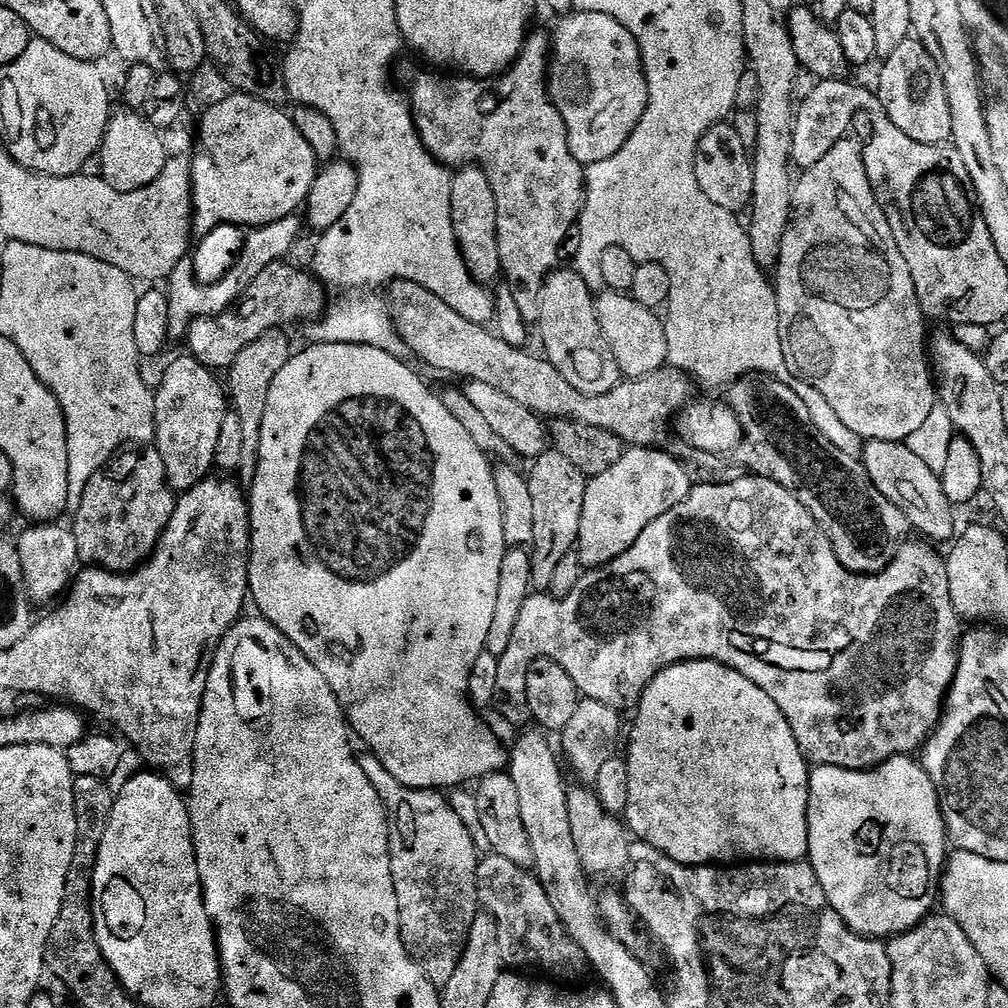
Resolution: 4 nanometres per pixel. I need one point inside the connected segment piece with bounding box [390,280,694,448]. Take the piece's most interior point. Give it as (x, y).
(638, 410)

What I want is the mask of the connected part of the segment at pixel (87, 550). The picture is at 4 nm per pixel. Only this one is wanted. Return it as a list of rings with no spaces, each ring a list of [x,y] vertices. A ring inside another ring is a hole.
[[[132,446],[127,450],[121,450],[107,464],[103,464],[98,470],[98,474],[94,474],[94,478],[90,478],[90,482],[86,482],[86,490],[82,494],[82,506],[78,506],[78,510],[71,517],[70,527],[74,534],[74,542],[78,542],[78,554],[81,561],[88,566],[103,566],[109,570],[132,570],[137,567],[155,549],[157,540],[166,530],[166,526],[170,522],[170,518],[176,509],[177,493],[168,485],[166,478],[166,465],[162,462],[162,454],[155,446]]]

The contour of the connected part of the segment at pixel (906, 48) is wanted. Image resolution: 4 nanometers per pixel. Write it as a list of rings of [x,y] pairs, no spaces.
[[[915,38],[903,40],[879,65],[881,84],[879,107],[894,122],[898,130],[909,141],[917,146],[925,144],[944,144],[952,135],[950,122],[950,102],[946,98],[944,83],[936,63],[930,58],[926,46],[922,46]]]

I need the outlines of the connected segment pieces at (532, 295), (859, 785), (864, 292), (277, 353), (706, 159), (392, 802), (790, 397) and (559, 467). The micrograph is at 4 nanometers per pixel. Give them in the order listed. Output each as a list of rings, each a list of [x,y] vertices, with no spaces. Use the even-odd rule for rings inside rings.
[[[533,31],[531,35],[525,39],[523,46],[520,47],[520,54],[512,61],[510,67],[497,79],[495,82],[485,82],[483,79],[477,78],[471,74],[460,74],[457,80],[451,80],[448,76],[436,77],[432,72],[420,72],[412,80],[412,89],[406,92],[406,100],[412,109],[412,120],[416,123],[416,135],[419,136],[420,140],[424,143],[424,148],[428,153],[439,162],[452,170],[459,170],[475,165],[484,171],[486,178],[490,182],[490,190],[494,190],[494,202],[498,206],[498,250],[500,251],[500,270],[503,279],[506,281],[506,287],[510,290],[510,294],[514,294],[514,303],[518,306],[518,310],[522,310],[522,318],[529,322],[538,321],[538,294],[542,294],[542,286],[544,285],[544,279],[548,276],[549,272],[553,271],[561,263],[560,260],[560,247],[564,244],[564,239],[568,236],[568,231],[573,231],[574,225],[579,221],[580,213],[584,207],[584,173],[586,171],[585,165],[580,164],[574,158],[574,154],[570,148],[570,142],[568,141],[568,131],[566,130],[566,122],[562,118],[560,109],[554,99],[553,93],[550,91],[550,36],[549,33]]]
[[[911,755],[895,756],[885,764],[876,768],[869,768],[863,772],[846,770],[838,766],[825,764],[813,767],[808,774],[808,855],[814,874],[818,874],[818,882],[822,882],[822,890],[826,890],[826,898],[834,910],[846,923],[859,932],[861,936],[873,938],[891,938],[899,936],[901,932],[908,932],[916,924],[921,924],[938,904],[938,889],[944,875],[944,866],[950,855],[950,841],[948,831],[944,825],[944,815],[940,809],[940,799],[936,796],[936,787],[926,774],[923,763]]]
[[[845,138],[835,144],[830,150],[830,154],[826,154],[824,158],[812,168],[803,169],[799,173],[798,179],[795,181],[792,190],[792,221],[788,223],[786,234],[782,238],[782,250],[780,251],[780,261],[774,269],[774,287],[776,289],[776,301],[778,302],[778,314],[780,315],[780,337],[782,338],[782,350],[784,357],[788,363],[788,369],[795,372],[801,380],[805,380],[814,390],[818,390],[818,394],[822,394],[822,398],[826,398],[826,402],[830,402],[830,406],[834,409],[834,414],[841,429],[849,428],[856,436],[861,436],[861,441],[870,440],[899,440],[904,442],[914,430],[921,427],[922,422],[929,417],[931,410],[938,403],[938,389],[934,383],[934,373],[930,367],[930,356],[926,351],[926,332],[924,336],[924,323],[926,317],[924,311],[920,308],[918,302],[918,294],[914,290],[914,278],[910,278],[910,266],[906,266],[906,258],[902,258],[902,250],[898,250],[898,242],[894,242],[894,234],[890,230],[890,222],[886,218],[886,214],[882,210],[882,206],[878,202],[878,198],[874,194],[874,190],[870,186],[870,178],[866,174],[866,166],[864,165],[864,153],[861,145],[855,139]]]
[[[287,331],[267,332],[254,338],[254,342],[250,342],[250,346],[246,346],[246,350],[242,350],[238,358],[234,358],[231,368],[226,372],[228,376],[226,388],[230,393],[230,404],[242,422],[242,462],[238,469],[238,480],[244,486],[250,486],[256,477],[262,418],[266,418],[266,398],[270,394],[270,386],[274,378],[278,378],[278,370],[282,370],[282,366],[286,366],[286,362],[294,355],[294,347],[292,348],[284,332]]]
[[[731,123],[715,124],[711,130],[700,139],[696,148],[696,177],[698,186],[702,186],[702,194],[714,202],[714,206],[722,206],[728,212],[743,213],[752,202],[754,182],[752,181],[752,161],[750,148],[744,145],[740,132],[731,128]]]
[[[371,750],[359,753],[358,759],[362,770],[366,770],[366,778],[378,790],[390,821],[392,838],[392,857],[390,870],[394,878],[394,890],[398,894],[398,914],[400,915],[400,933],[402,942],[414,958],[414,962],[430,978],[430,982],[438,990],[443,990],[446,982],[458,970],[458,962],[466,950],[466,942],[470,938],[470,930],[474,926],[474,918],[481,911],[480,897],[476,891],[476,865],[478,853],[474,846],[474,838],[470,838],[470,830],[454,814],[451,803],[444,800],[439,791],[430,788],[407,788],[382,766],[382,762]]]
[[[765,375],[741,378],[727,392],[727,403],[740,418],[746,448],[748,444],[747,467],[755,475],[778,482],[793,492],[802,506],[812,509],[846,570],[861,574],[882,571],[893,558],[892,536],[907,537],[910,525],[902,510],[877,490],[861,461],[839,448],[836,440],[824,437],[814,426],[806,402],[785,380]]]
[[[546,450],[531,461],[532,472],[527,473],[530,499],[534,502],[534,538],[530,545],[532,557],[532,586],[547,590],[554,579],[554,570],[577,547],[582,522],[582,502],[586,498],[589,477],[585,476],[566,454]]]

